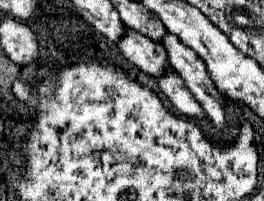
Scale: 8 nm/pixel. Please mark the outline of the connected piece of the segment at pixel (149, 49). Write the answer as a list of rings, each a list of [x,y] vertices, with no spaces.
[[[127,28],[127,34],[119,40],[117,46],[131,64],[155,78],[163,76],[171,68],[165,48],[131,28]]]

